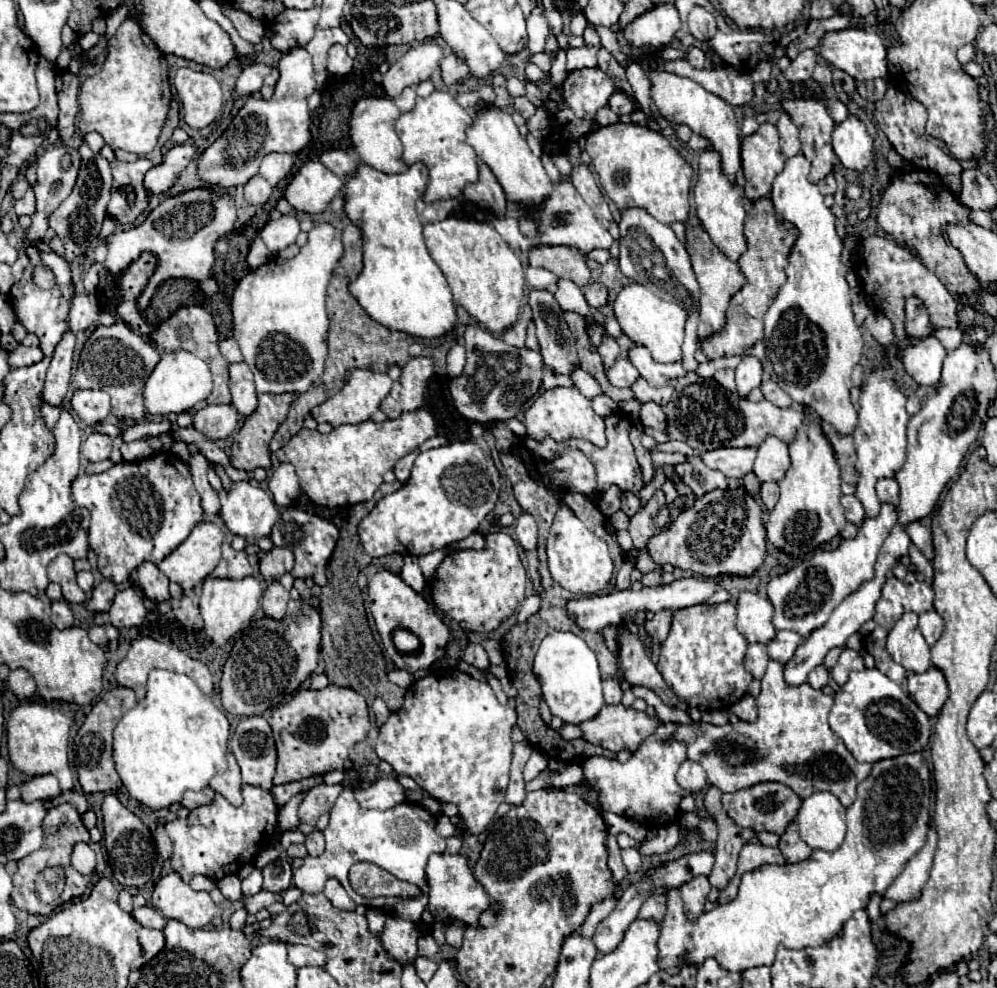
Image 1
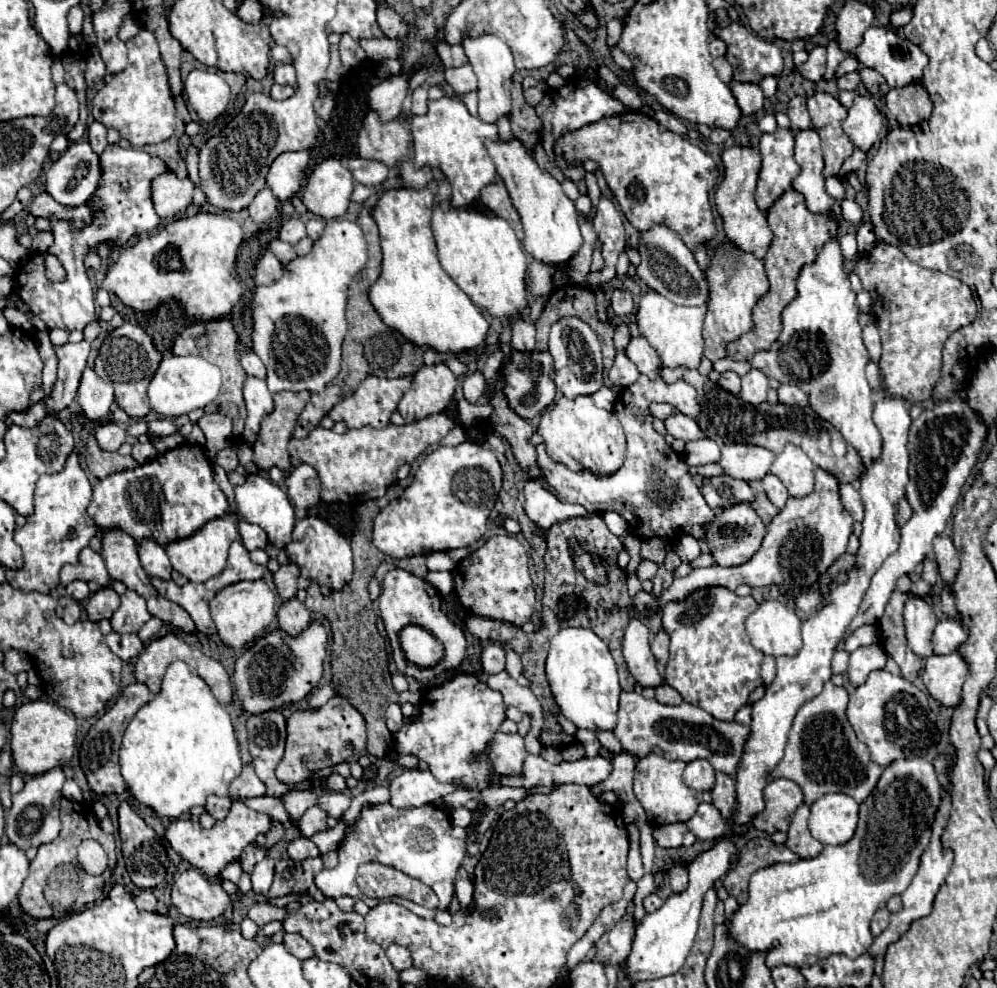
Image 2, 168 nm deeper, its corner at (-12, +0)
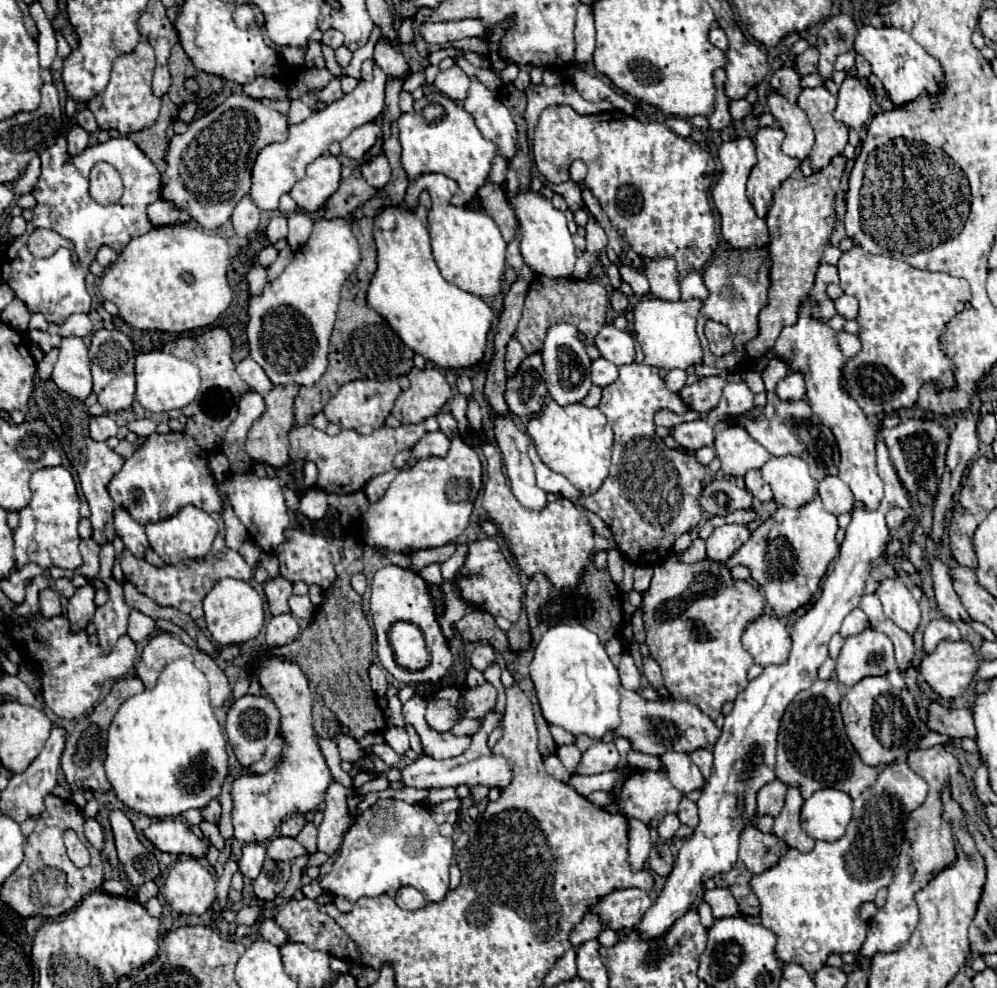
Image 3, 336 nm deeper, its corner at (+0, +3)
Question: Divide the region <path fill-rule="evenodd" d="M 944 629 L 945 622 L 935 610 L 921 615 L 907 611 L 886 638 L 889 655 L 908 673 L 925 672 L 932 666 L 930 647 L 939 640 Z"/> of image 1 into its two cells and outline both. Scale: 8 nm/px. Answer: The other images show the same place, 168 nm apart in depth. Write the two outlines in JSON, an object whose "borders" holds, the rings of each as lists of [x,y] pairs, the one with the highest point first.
{"borders":[[[[935,610],[918,615],[918,625],[919,631],[921,631],[923,638],[925,638],[925,642],[930,647],[939,640],[945,629],[943,618]]],[[[907,611],[893,625],[886,638],[889,655],[905,671],[925,672],[932,666],[930,646],[919,631],[918,614]]]]}

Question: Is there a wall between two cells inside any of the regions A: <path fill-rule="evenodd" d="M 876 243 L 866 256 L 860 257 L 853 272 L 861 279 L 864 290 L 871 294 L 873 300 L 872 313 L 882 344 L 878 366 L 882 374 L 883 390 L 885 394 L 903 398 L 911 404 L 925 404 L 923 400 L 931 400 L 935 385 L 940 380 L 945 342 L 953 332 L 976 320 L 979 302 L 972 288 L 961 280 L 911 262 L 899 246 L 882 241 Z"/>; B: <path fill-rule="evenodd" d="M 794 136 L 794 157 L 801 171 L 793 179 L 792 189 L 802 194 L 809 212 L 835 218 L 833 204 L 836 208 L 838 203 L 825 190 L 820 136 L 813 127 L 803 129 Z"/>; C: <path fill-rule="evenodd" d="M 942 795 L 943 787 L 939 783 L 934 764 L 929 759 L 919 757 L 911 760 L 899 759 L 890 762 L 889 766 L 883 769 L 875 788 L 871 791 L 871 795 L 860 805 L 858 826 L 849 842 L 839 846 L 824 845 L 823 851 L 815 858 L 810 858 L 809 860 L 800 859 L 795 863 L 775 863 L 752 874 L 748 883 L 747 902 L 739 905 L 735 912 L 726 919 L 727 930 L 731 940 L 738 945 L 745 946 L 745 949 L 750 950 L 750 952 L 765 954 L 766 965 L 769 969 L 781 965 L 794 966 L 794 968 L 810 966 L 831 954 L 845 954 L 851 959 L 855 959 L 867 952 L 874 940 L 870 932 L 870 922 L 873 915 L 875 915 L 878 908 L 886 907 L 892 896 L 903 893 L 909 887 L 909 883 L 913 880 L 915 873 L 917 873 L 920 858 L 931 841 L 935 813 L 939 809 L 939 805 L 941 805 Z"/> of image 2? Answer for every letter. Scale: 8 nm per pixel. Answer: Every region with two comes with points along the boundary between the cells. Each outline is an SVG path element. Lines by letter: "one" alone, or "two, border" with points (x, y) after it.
A: one
B: one
C: one

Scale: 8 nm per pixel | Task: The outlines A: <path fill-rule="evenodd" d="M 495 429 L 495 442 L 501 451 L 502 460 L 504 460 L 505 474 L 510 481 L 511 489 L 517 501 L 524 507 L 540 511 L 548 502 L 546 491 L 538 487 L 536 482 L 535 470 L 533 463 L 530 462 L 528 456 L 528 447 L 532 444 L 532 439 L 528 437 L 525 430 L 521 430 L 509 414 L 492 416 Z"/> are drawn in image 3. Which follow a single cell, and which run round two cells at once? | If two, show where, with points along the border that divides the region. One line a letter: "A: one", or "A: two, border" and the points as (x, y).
A: one

